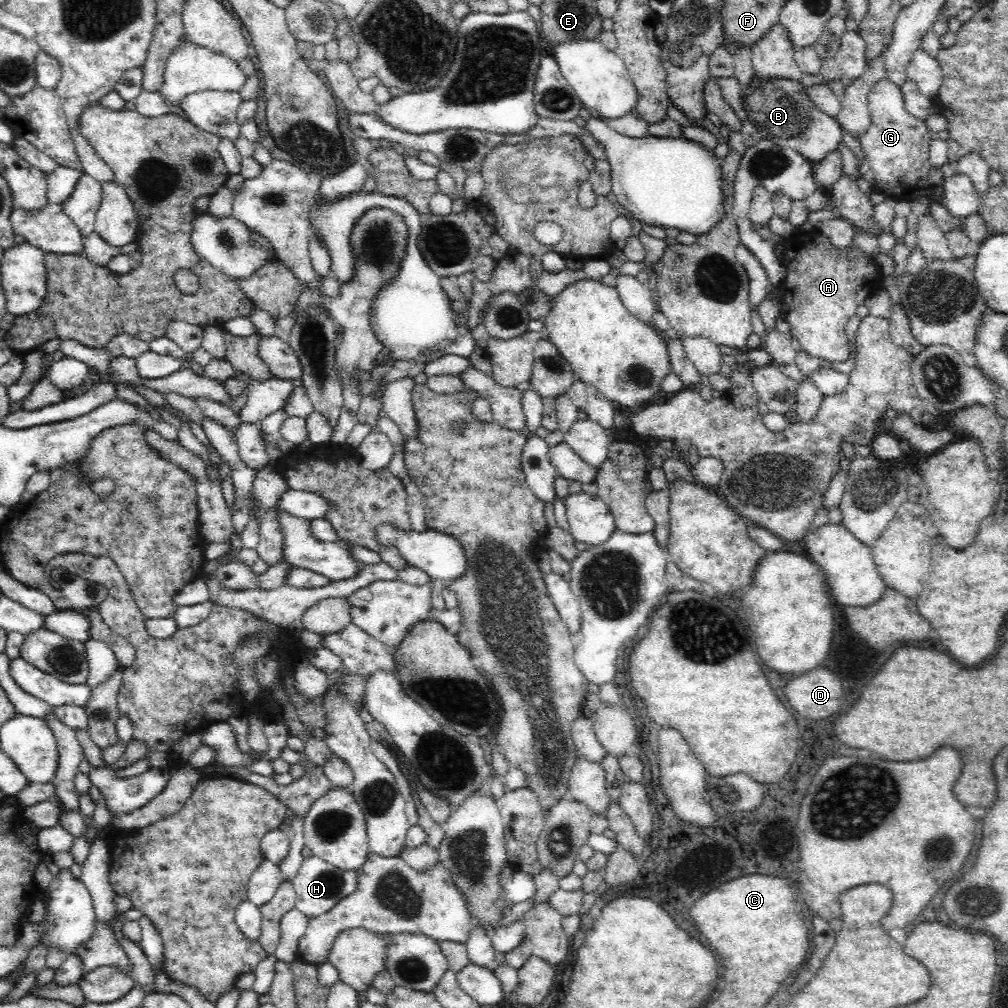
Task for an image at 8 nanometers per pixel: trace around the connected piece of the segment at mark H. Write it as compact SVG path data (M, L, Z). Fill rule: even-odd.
M310 855L302 862L299 874L292 884L295 888L295 907L309 919L313 919L326 914L343 898L350 896L358 886L358 876L356 871L341 870L317 856Z

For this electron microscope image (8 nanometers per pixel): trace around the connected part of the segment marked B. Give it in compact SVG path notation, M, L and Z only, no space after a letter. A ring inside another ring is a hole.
M754 74L752 82L742 88L742 106L746 110L747 120L758 130L762 139L792 148L813 164L824 160L824 156L830 152L838 151L843 131L835 118L824 114L805 90L798 81L768 79L762 83Z

